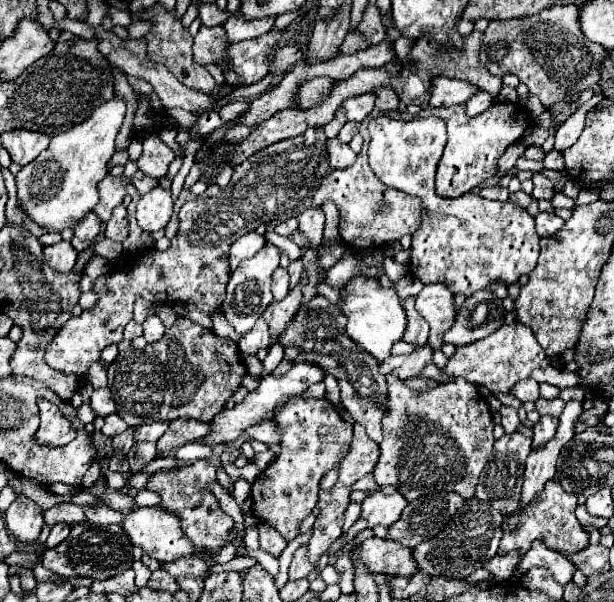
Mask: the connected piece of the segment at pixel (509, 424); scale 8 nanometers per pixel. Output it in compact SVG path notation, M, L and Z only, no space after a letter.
M501 405L501 425L503 425L503 429L505 429L505 433L507 435L511 435L511 433L517 433L517 429L519 429L519 425L521 425L521 421L519 421L519 417L517 417L517 411L515 409L511 409L511 407L507 407L507 405Z

